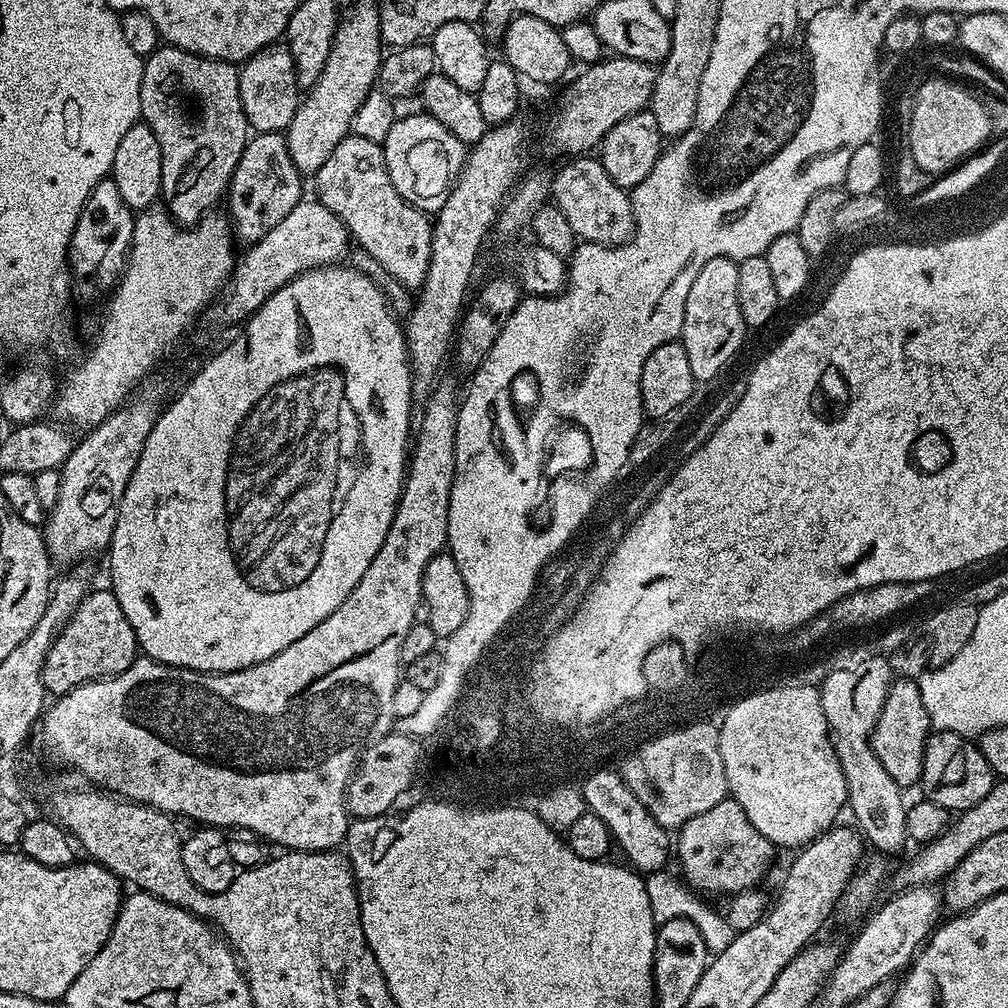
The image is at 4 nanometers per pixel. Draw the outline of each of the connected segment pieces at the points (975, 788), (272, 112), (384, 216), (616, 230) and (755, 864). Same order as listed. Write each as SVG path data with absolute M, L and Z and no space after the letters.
M933 731L924 747L924 773L920 776L919 787L924 788L923 799L959 814L973 808L986 794L990 794L994 773L990 762L980 753L979 747L969 737L953 732Z
M269 46L254 53L239 65L240 97L242 110L248 119L249 129L259 132L281 132L294 118L298 103L296 71L292 55L284 46Z
M350 134L346 138L342 138L342 142L338 142L338 146L334 146L333 152L330 153L330 158L326 158L325 164L315 172L314 181L316 181L316 192L314 192L315 199L319 200L322 206L326 206L326 210L338 214L338 218L348 228L349 237L351 237L355 243L356 240L360 243L361 250L364 251L374 263L381 264L381 266L384 267L402 287L419 290L424 284L426 272L430 270L433 221L430 219L429 213L420 212L412 204L407 204L402 198L402 194L398 194L398 190L394 190L394 182L390 182L390 174L386 170L386 158L384 157L384 149L381 141L362 138L355 134Z
M584 154L567 162L569 164L557 170L556 177L551 177L550 196L556 208L566 216L566 222L570 222L570 230L590 244L627 244L636 226L629 193L613 182L599 159Z
M731 798L718 800L710 810L702 810L702 814L678 829L677 836L674 856L680 859L680 868L688 875L687 883L693 889L701 888L712 896L727 898L755 889L759 885L756 883L767 874L772 864L774 846L754 830L754 822L746 818L746 810Z

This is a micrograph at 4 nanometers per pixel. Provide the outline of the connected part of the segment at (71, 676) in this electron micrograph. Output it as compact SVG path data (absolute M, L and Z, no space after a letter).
M111 590L89 591L46 654L44 691L53 697L65 696L80 684L120 675L137 658L136 635L122 614L122 606L118 606L118 598Z

